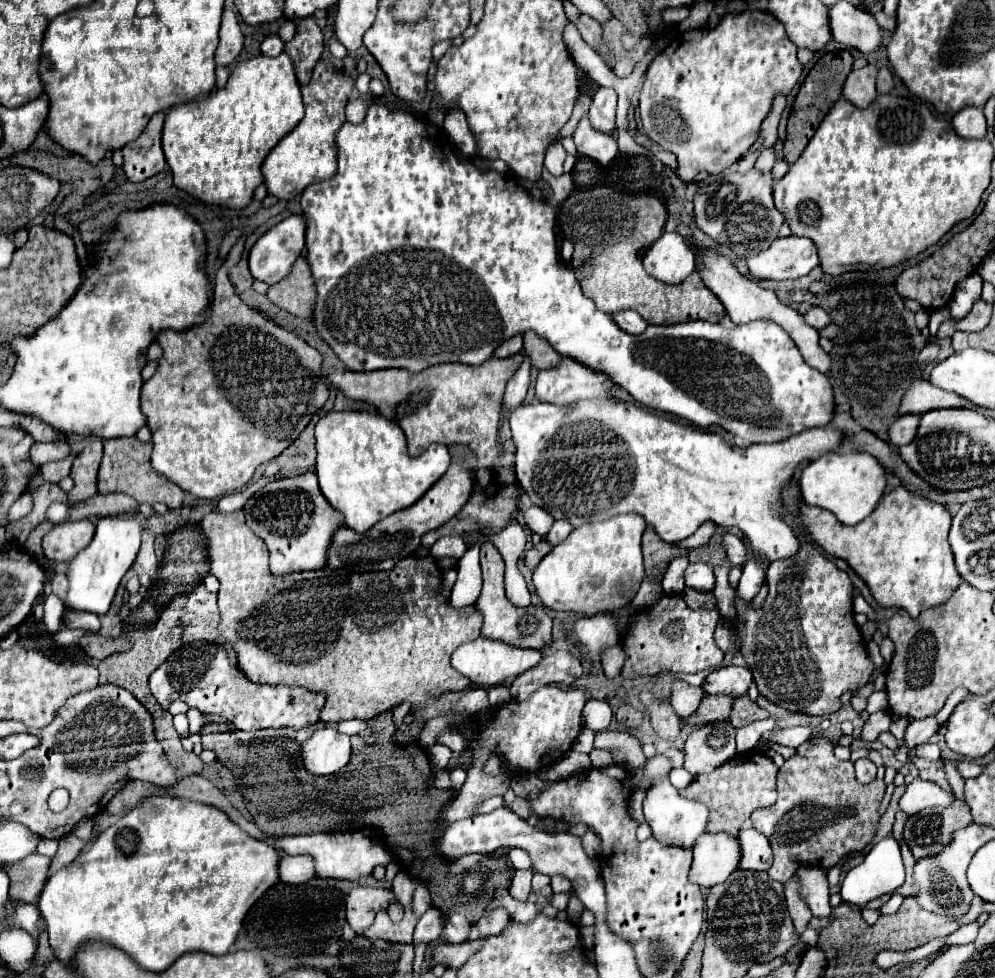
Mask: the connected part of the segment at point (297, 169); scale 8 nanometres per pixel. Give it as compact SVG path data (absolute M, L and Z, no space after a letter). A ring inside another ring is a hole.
M319 59L319 63L313 69L313 77L309 85L301 87L305 117L289 135L285 135L273 147L273 151L267 155L263 163L263 177L269 195L275 195L283 201L291 201L307 185L335 175L337 171L335 135L339 127L345 123L345 105L349 101L353 87L355 87L355 79L349 73L337 71L333 63L327 59Z

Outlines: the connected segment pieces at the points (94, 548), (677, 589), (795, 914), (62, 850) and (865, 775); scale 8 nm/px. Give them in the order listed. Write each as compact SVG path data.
M117 515L117 517L101 517L97 521L97 529L93 535L93 541L69 563L69 593L67 593L67 605L77 611L91 611L97 615L105 615L115 591L119 587L119 581L131 567L131 563L137 557L139 545L141 545L141 531L143 523L137 521L133 515Z
M688 556L677 557L669 564L662 580L662 587L665 594L682 593L686 587L683 573L688 565Z
M791 879L791 881L785 883L785 895L787 895L787 909L789 909L789 915L793 919L795 933L801 935L807 929L807 923L811 919L811 909L799 897L799 883L795 879Z
M73 833L65 835L65 837L59 841L59 851L55 853L55 857L53 857L53 861L51 861L47 879L49 879L55 871L59 871L59 867L65 867L67 863L71 863L71 861L79 855L79 851L81 851L83 847L85 847L85 843L79 841Z
M859 759L855 763L855 773L857 773L859 783L871 783L877 775L877 767L869 759Z

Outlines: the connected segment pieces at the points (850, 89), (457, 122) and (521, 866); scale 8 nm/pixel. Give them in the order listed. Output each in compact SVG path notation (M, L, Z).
M875 65L853 69L851 75L847 75L847 81L843 87L843 97L859 109L869 107L873 103L873 99L877 97L875 81L877 81L877 67Z
M451 107L451 111L447 111L443 129L455 141L455 145L459 147L459 151L463 155L473 157L477 153L477 143L473 139L473 133L469 131L465 115L463 115L463 111L459 111L459 107Z
M519 848L509 849L507 857L511 859L511 863L516 870L527 870L531 867L531 859L527 857L527 853L523 853Z

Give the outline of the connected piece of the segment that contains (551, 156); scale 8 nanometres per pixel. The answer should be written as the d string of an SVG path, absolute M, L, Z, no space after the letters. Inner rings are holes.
M555 141L549 149L547 149L547 155L545 155L545 167L547 167L547 171L551 173L551 175L555 175L555 177L559 177L559 175L563 175L563 161L565 161L565 149L563 149L563 145L559 143L559 141Z

